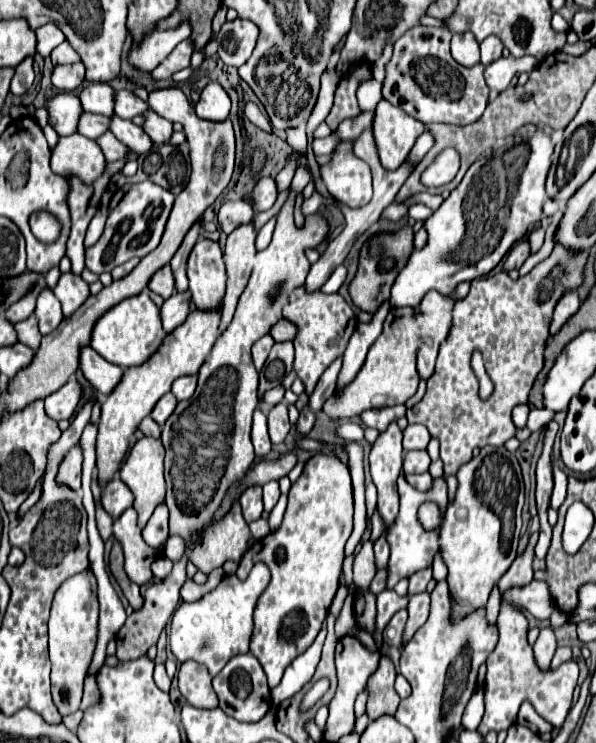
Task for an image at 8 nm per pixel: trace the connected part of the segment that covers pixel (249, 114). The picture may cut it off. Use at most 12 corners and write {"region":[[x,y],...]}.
{"region":[[246,104],[244,114],[264,132],[272,132],[268,118],[256,104]]}

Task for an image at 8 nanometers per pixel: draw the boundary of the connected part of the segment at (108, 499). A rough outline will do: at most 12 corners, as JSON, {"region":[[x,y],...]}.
{"region":[[116,476],[102,486],[102,508],[118,518],[132,492]]}

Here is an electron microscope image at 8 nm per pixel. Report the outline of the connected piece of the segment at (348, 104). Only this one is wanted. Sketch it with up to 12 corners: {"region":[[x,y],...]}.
{"region":[[368,62],[354,65],[340,78],[326,124],[338,124],[362,114],[356,90],[372,78]]}

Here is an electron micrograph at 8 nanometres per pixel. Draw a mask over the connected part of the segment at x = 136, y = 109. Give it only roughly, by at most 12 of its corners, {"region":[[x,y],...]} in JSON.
{"region":[[118,90],[114,114],[120,118],[140,116],[148,108],[134,92]]}

